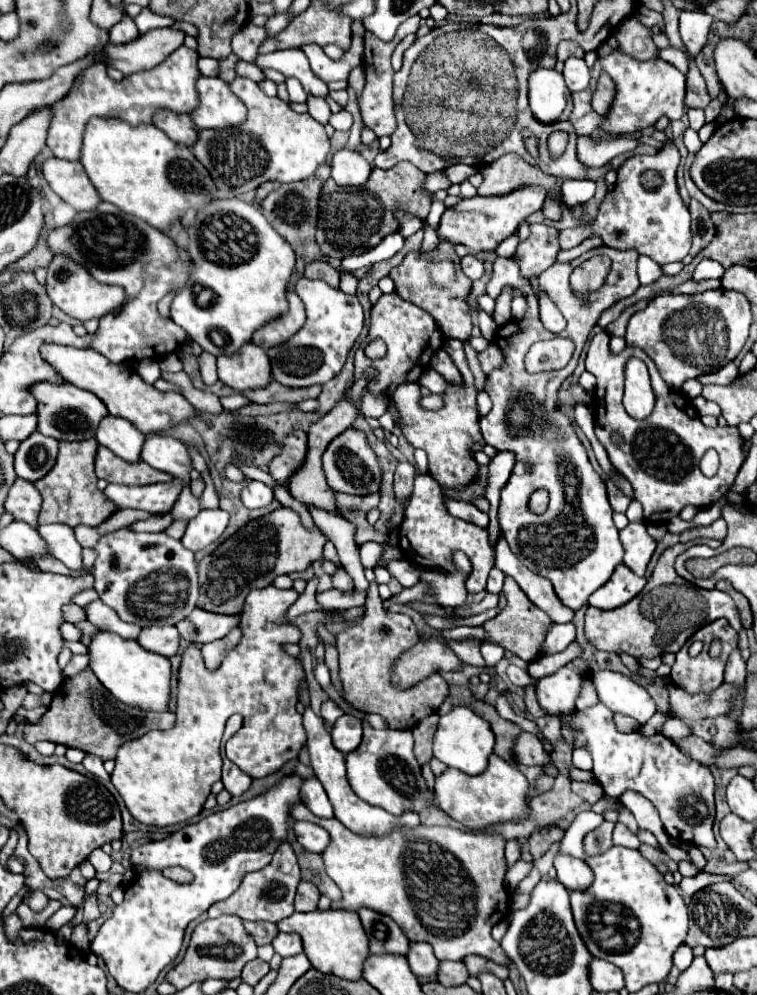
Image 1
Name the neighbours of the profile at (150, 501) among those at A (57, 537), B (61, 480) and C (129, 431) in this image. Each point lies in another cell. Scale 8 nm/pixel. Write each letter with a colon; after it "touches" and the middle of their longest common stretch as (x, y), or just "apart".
A: apart
B: touches (109, 499)
C: apart

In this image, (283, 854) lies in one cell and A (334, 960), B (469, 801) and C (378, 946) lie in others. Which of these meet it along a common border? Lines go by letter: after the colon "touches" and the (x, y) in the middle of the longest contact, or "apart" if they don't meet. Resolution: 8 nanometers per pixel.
A: touches (285, 917)
B: apart
C: apart

